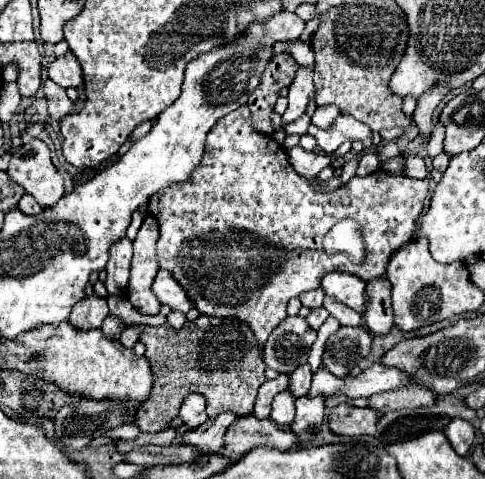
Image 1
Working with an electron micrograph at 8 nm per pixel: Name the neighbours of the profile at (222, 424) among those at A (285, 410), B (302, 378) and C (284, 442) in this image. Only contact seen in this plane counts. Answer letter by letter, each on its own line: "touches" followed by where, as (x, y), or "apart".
A: apart
B: apart
C: touches (225, 434)

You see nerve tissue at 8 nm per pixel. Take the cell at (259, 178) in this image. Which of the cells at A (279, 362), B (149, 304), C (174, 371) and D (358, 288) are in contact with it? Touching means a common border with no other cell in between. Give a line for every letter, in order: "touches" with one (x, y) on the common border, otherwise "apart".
A: touches (273, 329)
B: touches (157, 238)
C: touches (241, 321)
D: touches (343, 271)

